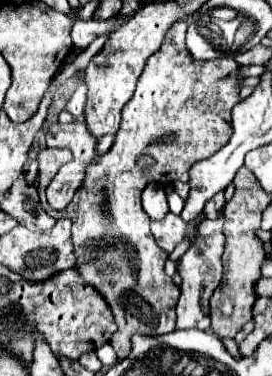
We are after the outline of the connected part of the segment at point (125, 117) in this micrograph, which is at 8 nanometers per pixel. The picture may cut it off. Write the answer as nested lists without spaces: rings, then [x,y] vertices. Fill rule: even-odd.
[[[186,20],[172,26],[172,30],[166,34],[162,48],[156,52],[156,56],[148,58],[144,72],[138,78],[134,96],[122,108],[122,122],[120,122],[120,130],[114,136],[112,148],[106,154],[94,158],[86,166],[86,178],[84,178],[80,190],[76,190],[74,200],[62,212],[52,212],[52,208],[46,204],[44,190],[46,190],[48,182],[54,178],[54,174],[60,170],[60,166],[72,158],[72,154],[68,150],[52,150],[52,148],[44,148],[38,154],[40,206],[50,216],[68,218],[72,222],[72,244],[74,244],[74,256],[76,256],[74,270],[78,270],[78,274],[102,294],[102,298],[106,300],[106,304],[110,306],[110,310],[114,314],[114,322],[116,322],[118,330],[112,334],[110,344],[116,350],[118,358],[128,356],[132,334],[166,334],[166,332],[172,332],[176,326],[174,308],[180,298],[180,288],[172,282],[172,278],[168,278],[164,274],[164,262],[166,262],[168,254],[162,248],[158,248],[158,244],[150,232],[150,218],[144,212],[142,202],[140,202],[142,190],[148,184],[166,186],[166,184],[174,184],[178,180],[186,182],[188,166],[192,166],[192,162],[212,156],[216,150],[220,150],[220,146],[224,146],[228,142],[228,138],[232,136],[230,110],[236,102],[240,102],[240,96],[238,96],[240,82],[242,82],[242,78],[238,76],[240,66],[234,62],[232,56],[208,61],[194,60],[190,56],[190,52],[186,50],[186,42],[184,42],[186,26],[188,26]],[[168,132],[176,134],[176,142],[172,142],[172,146],[166,146],[166,148],[152,146],[152,138],[158,138]],[[138,154],[154,156],[156,166],[150,170],[138,170],[136,168]]]

